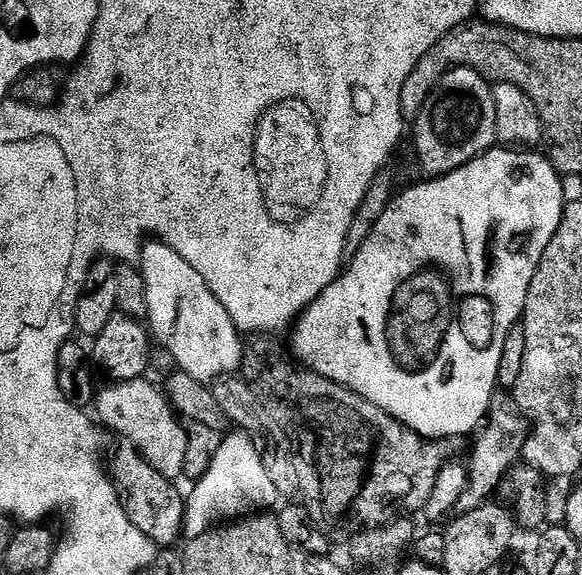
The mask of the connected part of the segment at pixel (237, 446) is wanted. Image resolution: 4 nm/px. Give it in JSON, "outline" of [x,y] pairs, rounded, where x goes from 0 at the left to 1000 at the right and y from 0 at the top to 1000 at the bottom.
{"outline":[[[402,751],[381,762],[357,817],[326,845],[328,859],[320,859],[321,887],[314,897],[313,925],[316,936],[344,934],[385,910],[464,887],[459,883],[479,864],[481,852],[469,833],[462,833],[447,776],[436,774],[423,751]]]}

